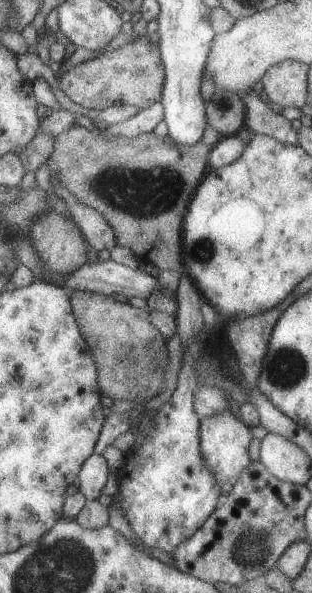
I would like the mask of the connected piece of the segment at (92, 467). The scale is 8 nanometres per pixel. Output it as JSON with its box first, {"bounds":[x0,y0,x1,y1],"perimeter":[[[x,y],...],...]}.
{"bounds":[78,454,113,501],"perimeter":[[[94,454],[78,472],[78,491],[86,501],[95,501],[104,494],[106,485],[113,479],[108,462],[102,454]]]}

